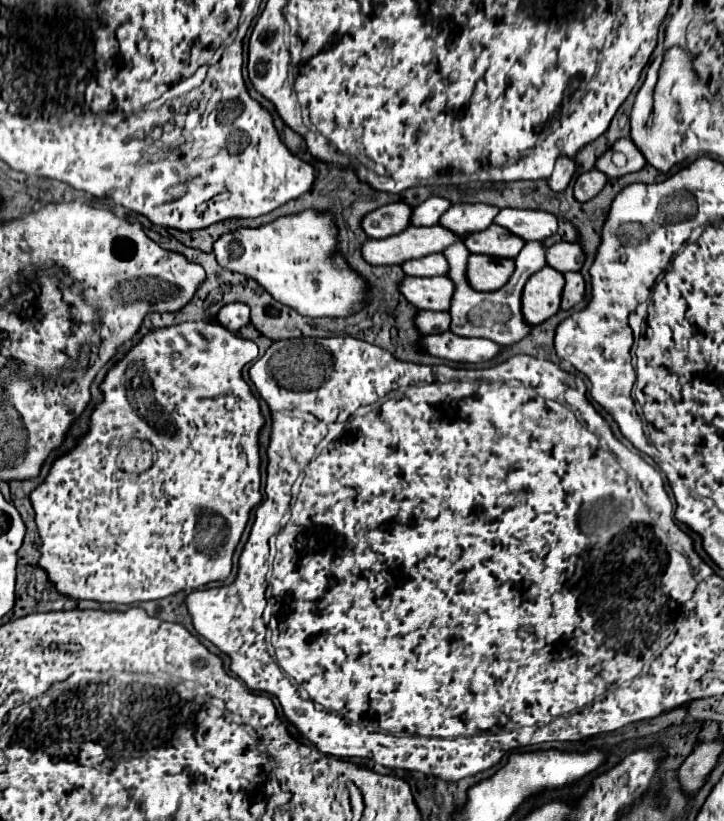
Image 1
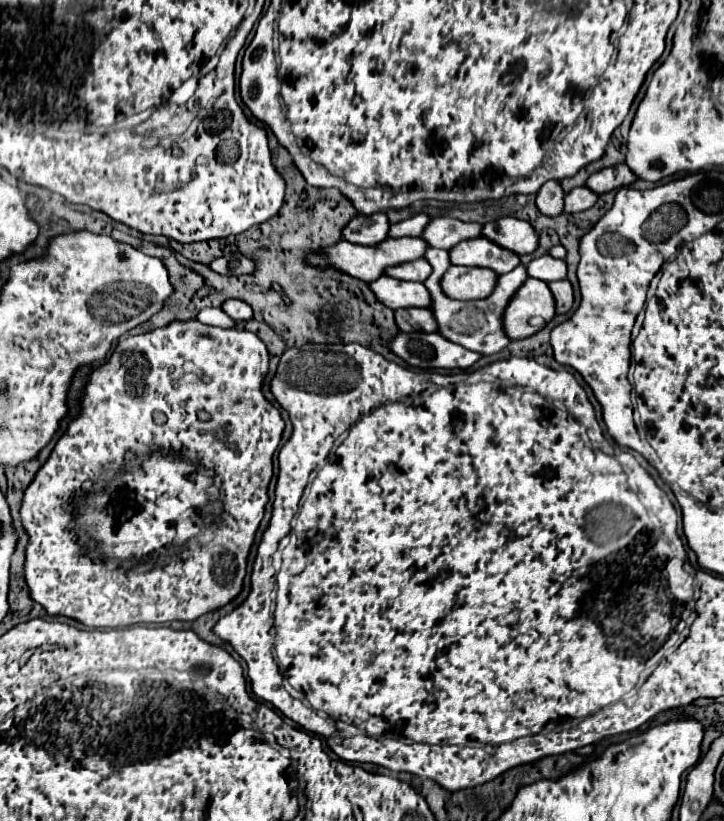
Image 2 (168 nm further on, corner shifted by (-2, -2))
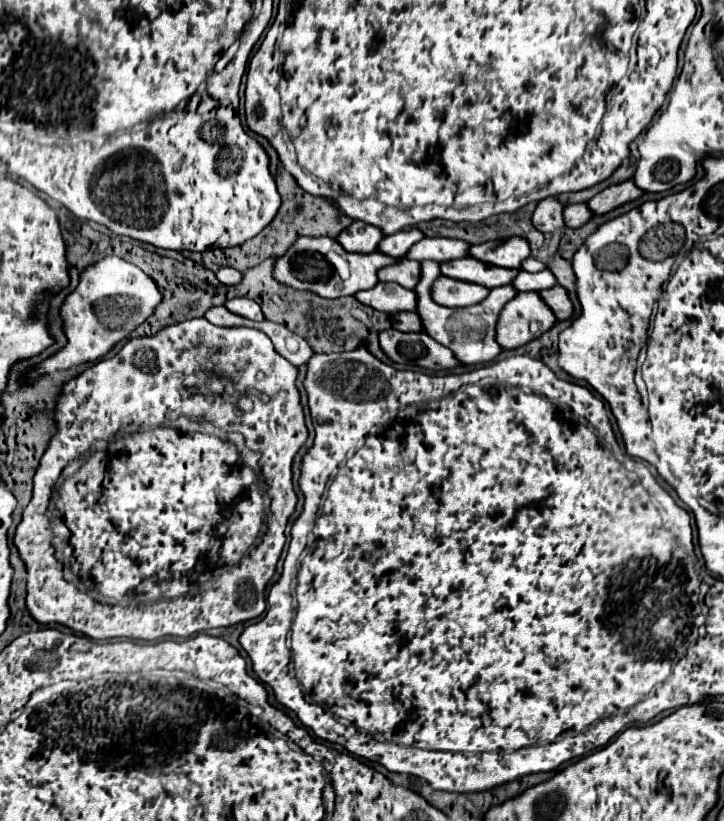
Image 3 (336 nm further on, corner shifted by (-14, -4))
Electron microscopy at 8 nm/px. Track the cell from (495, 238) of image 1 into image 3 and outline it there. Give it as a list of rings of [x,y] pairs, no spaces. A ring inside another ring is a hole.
[[[467,256],[459,258],[459,260],[443,262],[439,268],[441,268],[441,274],[447,278],[479,284],[489,290],[511,284],[511,278],[515,278],[515,274],[517,274],[517,270],[503,270],[497,266],[487,266],[487,264],[483,264],[475,258],[467,258]]]

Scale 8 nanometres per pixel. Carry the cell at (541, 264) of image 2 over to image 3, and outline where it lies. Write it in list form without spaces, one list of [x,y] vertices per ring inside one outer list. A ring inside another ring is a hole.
[[[541,270],[537,274],[529,274],[529,272],[519,272],[515,276],[515,280],[511,282],[511,286],[517,290],[517,292],[539,292],[539,290],[545,290],[545,288],[551,288],[555,286],[557,280],[555,276],[549,272],[549,270]]]

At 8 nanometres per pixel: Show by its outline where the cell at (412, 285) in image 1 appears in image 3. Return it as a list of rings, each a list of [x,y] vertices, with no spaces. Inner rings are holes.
[[[379,282],[371,290],[357,292],[355,298],[361,304],[371,306],[373,310],[379,310],[379,312],[387,312],[387,314],[405,312],[405,310],[409,312],[409,310],[415,310],[415,306],[417,306],[415,292],[407,290],[403,286],[397,286],[393,282]]]

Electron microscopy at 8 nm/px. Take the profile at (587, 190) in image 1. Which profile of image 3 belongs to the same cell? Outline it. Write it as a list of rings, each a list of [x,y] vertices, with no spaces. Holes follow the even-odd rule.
[[[569,204],[569,206],[565,206],[565,210],[563,210],[563,220],[565,220],[565,226],[567,228],[581,228],[589,218],[591,218],[593,214],[591,214],[591,210],[587,208],[587,204]]]

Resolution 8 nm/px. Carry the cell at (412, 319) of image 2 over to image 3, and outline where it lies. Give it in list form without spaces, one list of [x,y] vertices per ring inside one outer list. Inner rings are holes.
[[[415,312],[393,314],[391,322],[393,322],[393,328],[403,330],[403,332],[419,332],[419,330],[423,330],[423,326],[421,326],[421,322],[419,322],[419,318],[417,318]]]

